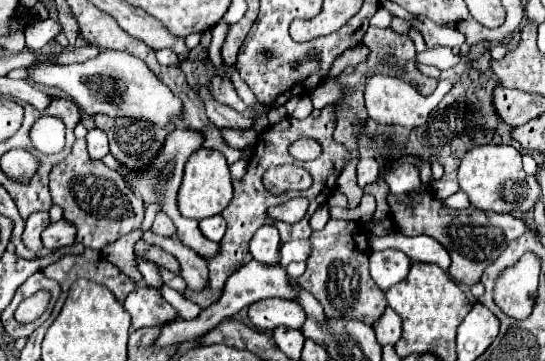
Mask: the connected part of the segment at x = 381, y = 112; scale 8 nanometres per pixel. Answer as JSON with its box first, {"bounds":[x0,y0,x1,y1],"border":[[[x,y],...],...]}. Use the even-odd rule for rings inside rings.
{"bounds":[364,74,454,128],"border":[[[374,74],[370,78],[366,78],[366,86],[364,86],[364,100],[366,100],[366,108],[372,120],[380,122],[380,124],[398,124],[398,126],[406,126],[406,128],[418,128],[422,124],[426,124],[430,110],[444,98],[444,94],[452,88],[454,82],[450,79],[438,80],[438,85],[432,96],[422,96],[414,90],[412,84],[400,80],[400,78],[392,78],[392,76],[382,76],[382,74]]]}

